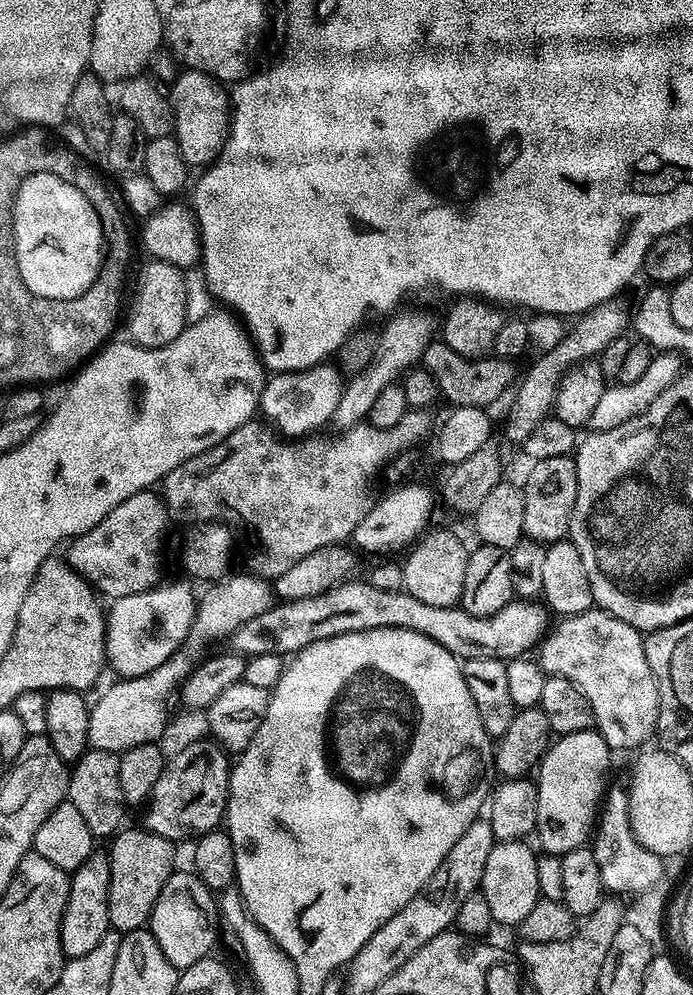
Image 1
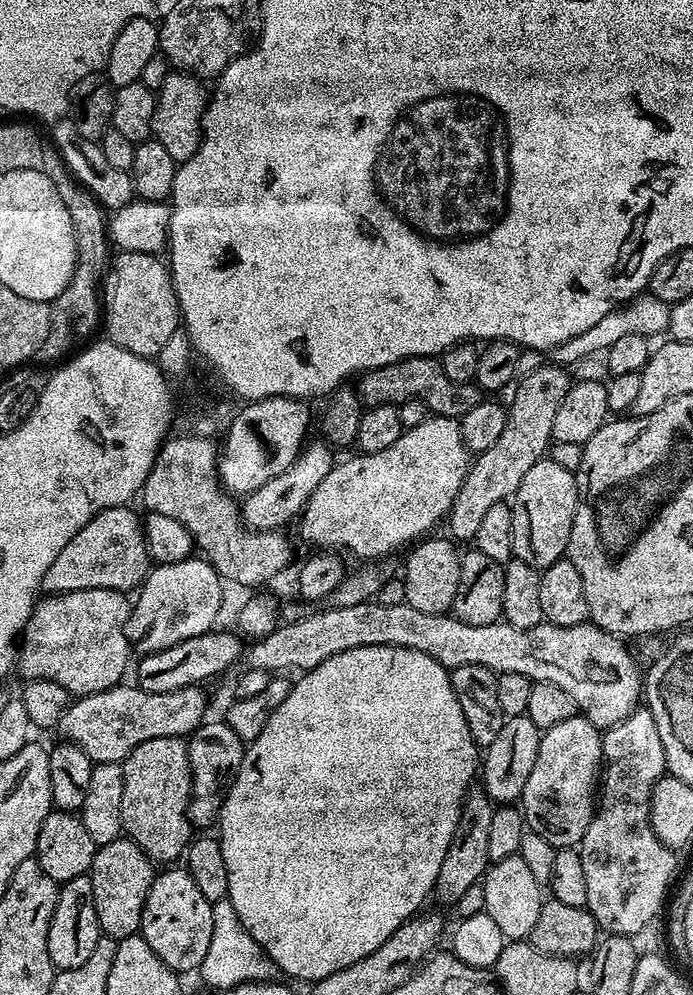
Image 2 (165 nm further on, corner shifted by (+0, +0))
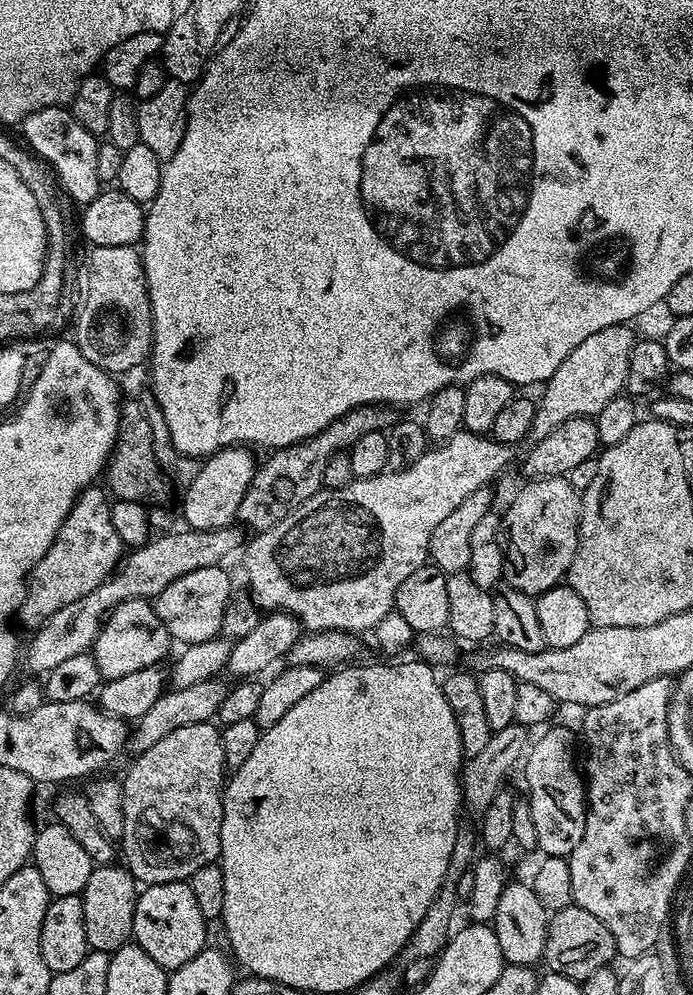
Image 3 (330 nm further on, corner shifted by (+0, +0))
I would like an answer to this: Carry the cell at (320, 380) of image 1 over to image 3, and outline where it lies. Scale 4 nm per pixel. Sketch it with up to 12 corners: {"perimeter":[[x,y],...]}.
{"perimeter":[[248,446],[219,448],[183,489],[189,529],[236,520],[258,467]]}

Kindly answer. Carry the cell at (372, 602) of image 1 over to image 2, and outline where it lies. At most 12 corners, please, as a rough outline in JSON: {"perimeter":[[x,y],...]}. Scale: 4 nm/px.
{"perimeter":[[213,630],[141,655],[135,687],[162,694],[241,659],[241,637]]}

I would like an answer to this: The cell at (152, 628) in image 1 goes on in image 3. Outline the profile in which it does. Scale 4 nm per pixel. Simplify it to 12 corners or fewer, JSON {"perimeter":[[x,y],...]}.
{"perimeter":[[223,567],[193,570],[154,598],[180,644],[221,635],[234,583]]}

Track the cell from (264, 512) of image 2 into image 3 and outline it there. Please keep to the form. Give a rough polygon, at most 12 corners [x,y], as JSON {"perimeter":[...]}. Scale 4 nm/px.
{"perimeter":[[182,528],[133,549],[38,628],[26,666],[45,676],[89,651],[108,613],[219,567],[243,529]]}

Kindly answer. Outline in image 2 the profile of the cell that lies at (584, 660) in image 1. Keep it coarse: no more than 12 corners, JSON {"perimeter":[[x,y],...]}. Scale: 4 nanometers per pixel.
{"perimeter":[[367,602],[281,623],[245,651],[269,674],[358,646],[562,686],[595,728],[641,703],[625,641],[585,622],[466,626]]}

